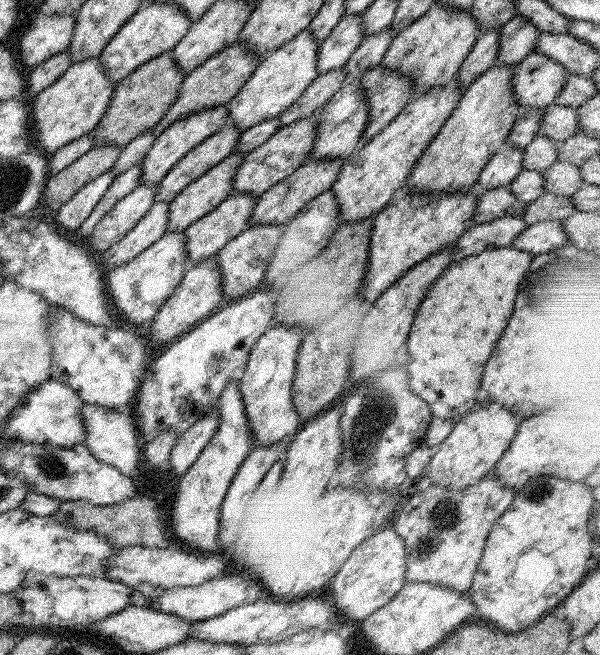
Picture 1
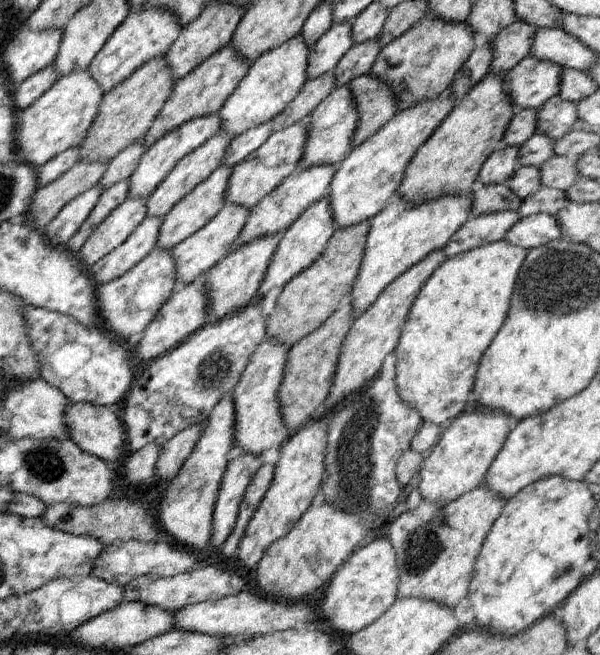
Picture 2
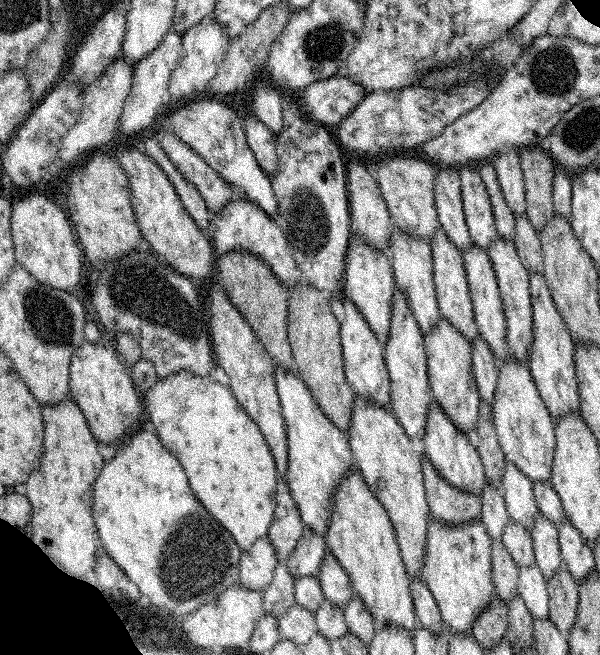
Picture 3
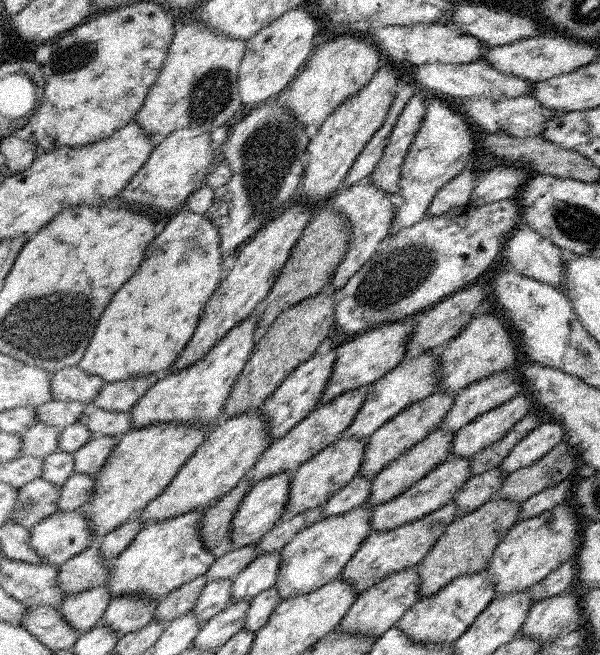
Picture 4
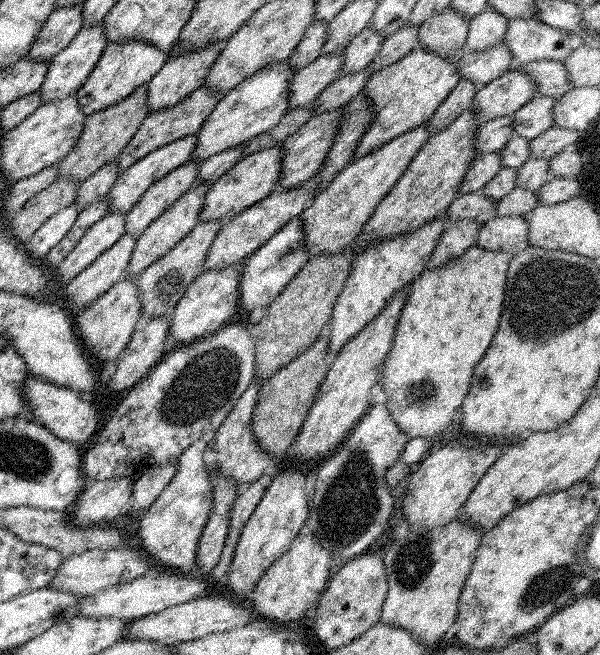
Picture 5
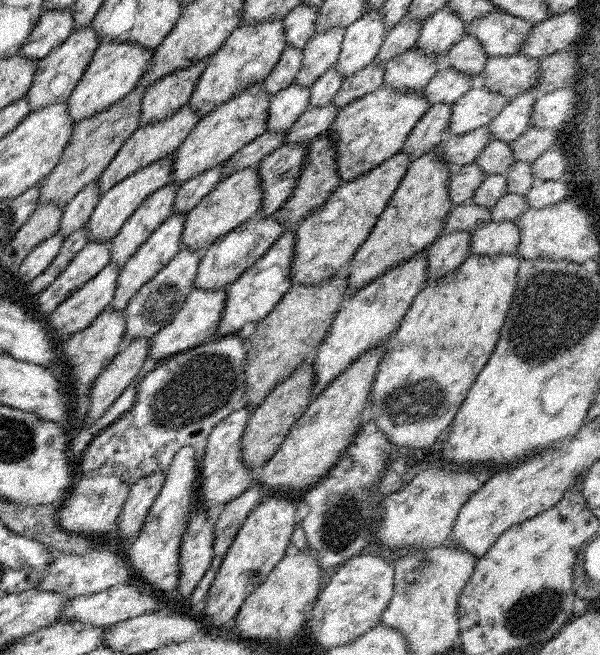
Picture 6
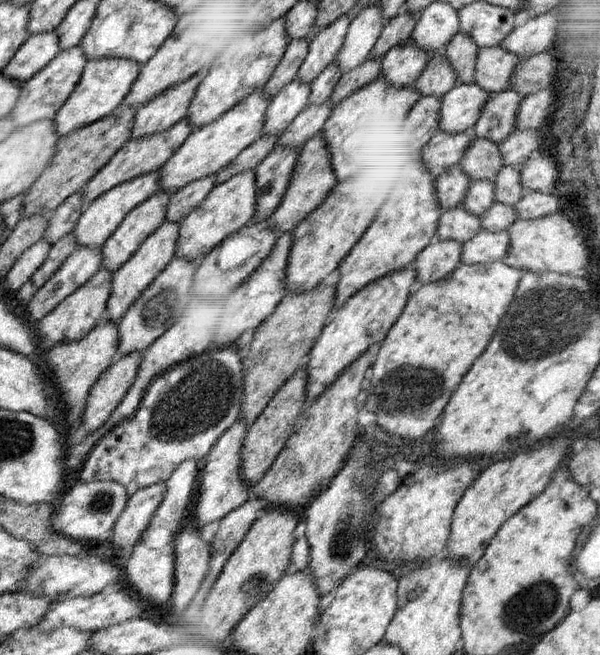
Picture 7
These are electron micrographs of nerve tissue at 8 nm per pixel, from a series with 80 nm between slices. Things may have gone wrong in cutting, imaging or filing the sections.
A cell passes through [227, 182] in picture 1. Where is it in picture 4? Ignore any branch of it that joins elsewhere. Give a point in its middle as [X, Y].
[400, 432]

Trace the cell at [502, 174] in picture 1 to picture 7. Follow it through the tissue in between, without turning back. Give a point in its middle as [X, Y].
[450, 187]

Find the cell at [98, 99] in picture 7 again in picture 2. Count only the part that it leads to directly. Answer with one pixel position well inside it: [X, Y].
[147, 35]

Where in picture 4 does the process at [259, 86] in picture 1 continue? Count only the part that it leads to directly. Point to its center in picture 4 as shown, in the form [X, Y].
[317, 555]

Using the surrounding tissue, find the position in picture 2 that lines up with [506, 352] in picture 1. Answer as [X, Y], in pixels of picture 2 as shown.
[504, 346]

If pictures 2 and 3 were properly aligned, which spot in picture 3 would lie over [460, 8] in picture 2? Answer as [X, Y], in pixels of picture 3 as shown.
[486, 640]

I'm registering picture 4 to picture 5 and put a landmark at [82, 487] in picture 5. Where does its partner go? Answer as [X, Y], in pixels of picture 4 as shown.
[529, 194]

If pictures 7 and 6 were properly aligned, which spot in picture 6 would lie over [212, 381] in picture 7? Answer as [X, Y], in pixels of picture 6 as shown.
[208, 376]

